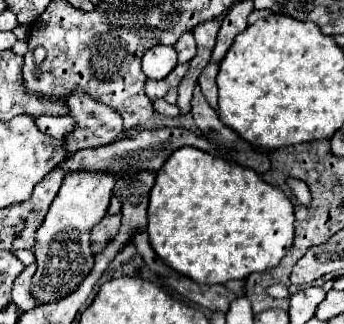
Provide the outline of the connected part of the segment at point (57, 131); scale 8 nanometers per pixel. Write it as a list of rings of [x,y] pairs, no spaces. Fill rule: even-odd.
[[[39,116],[37,126],[39,126],[41,132],[45,132],[49,136],[63,138],[65,132],[73,132],[77,128],[77,122],[71,116],[63,116],[63,118],[59,118],[59,116]]]

